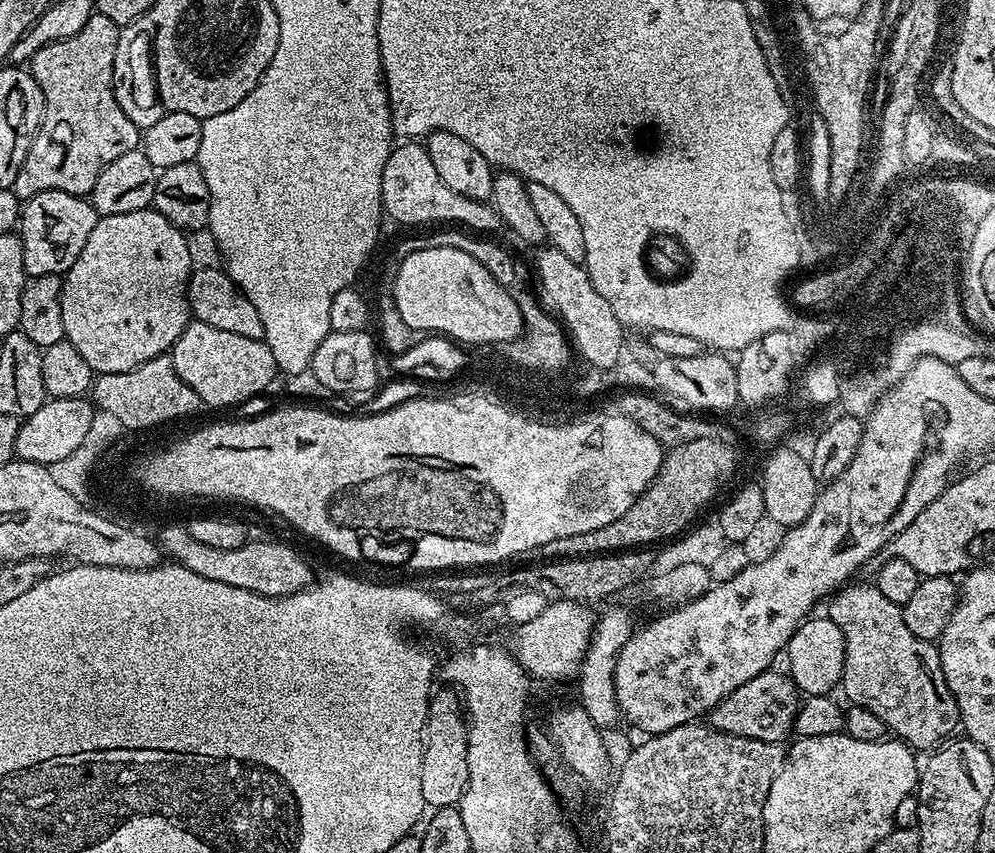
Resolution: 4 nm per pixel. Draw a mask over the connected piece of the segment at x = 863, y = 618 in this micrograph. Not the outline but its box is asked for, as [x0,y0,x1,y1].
[827,583,960,750]

